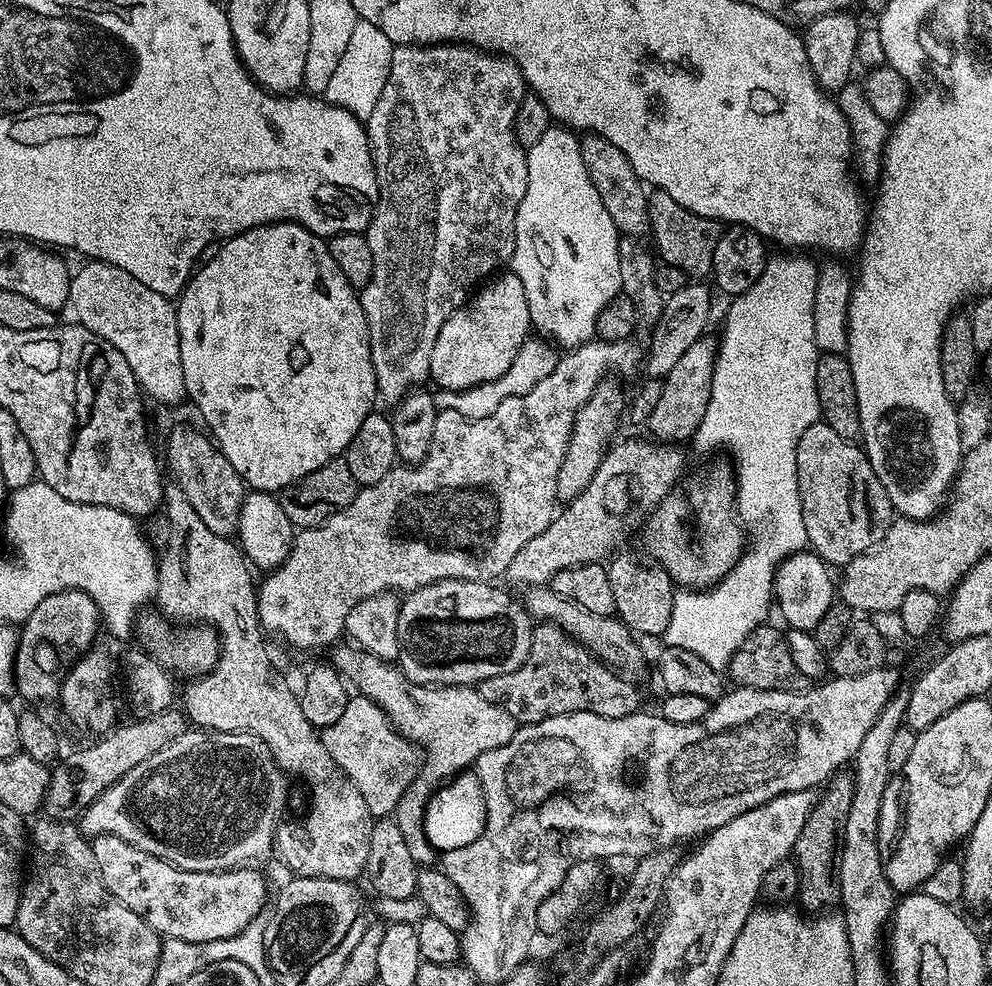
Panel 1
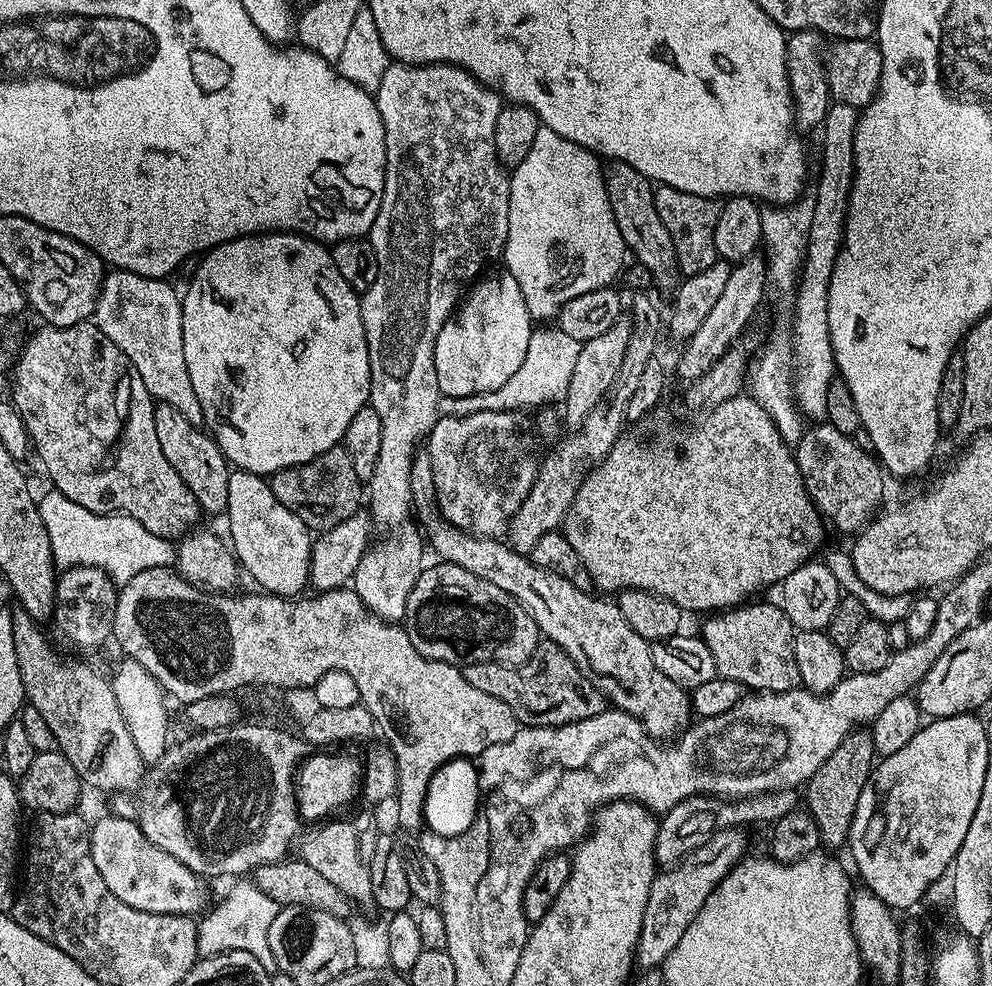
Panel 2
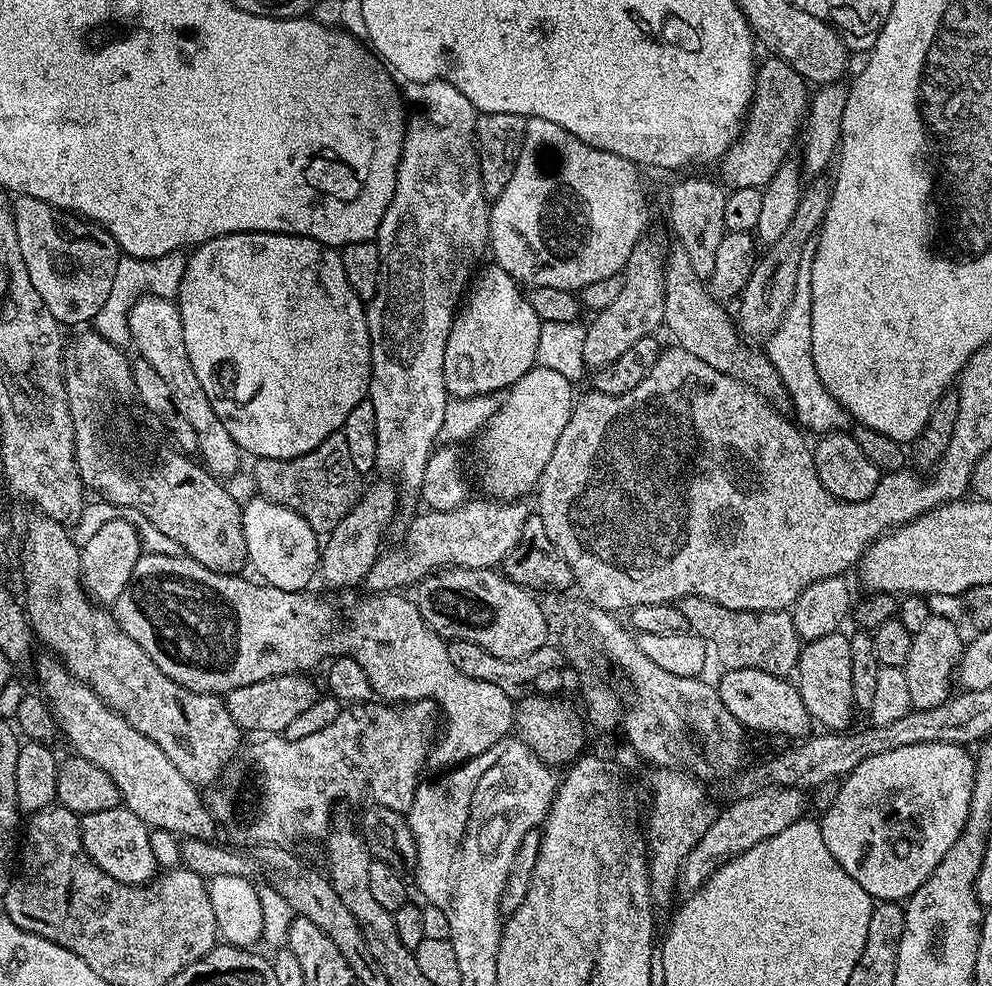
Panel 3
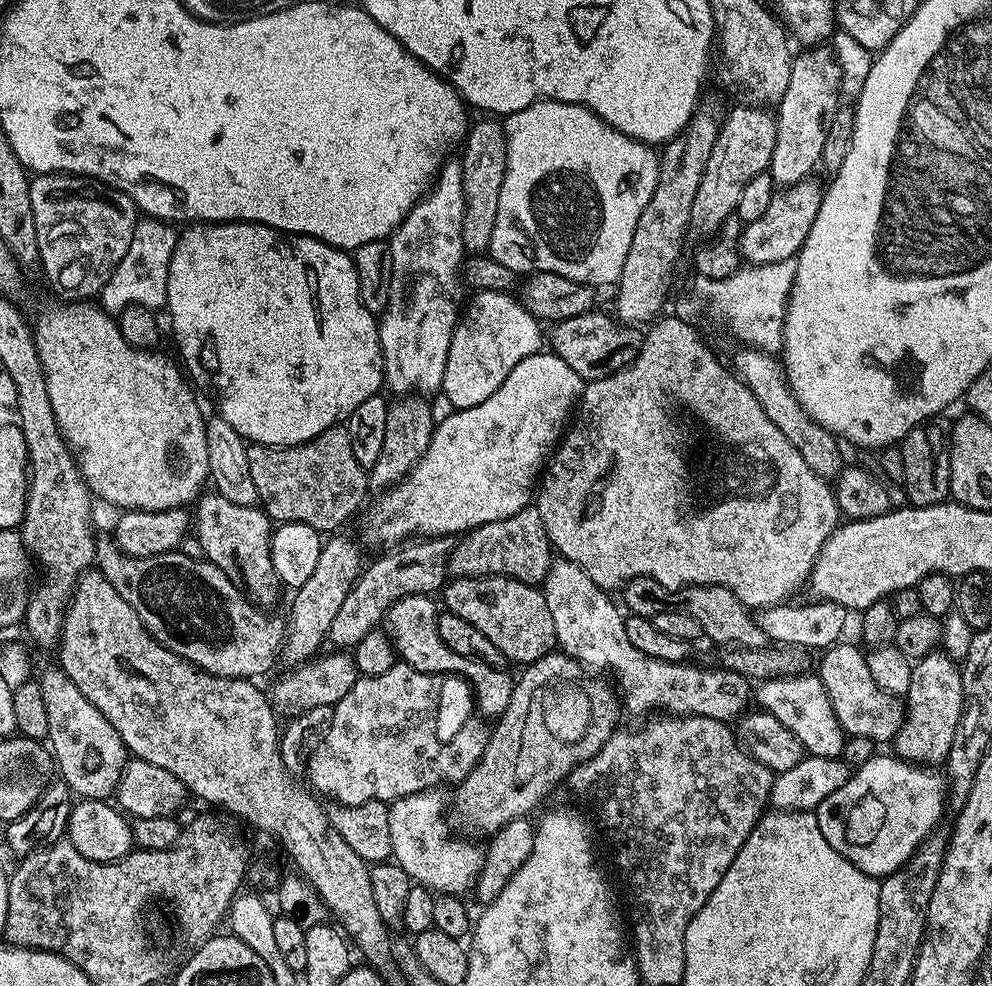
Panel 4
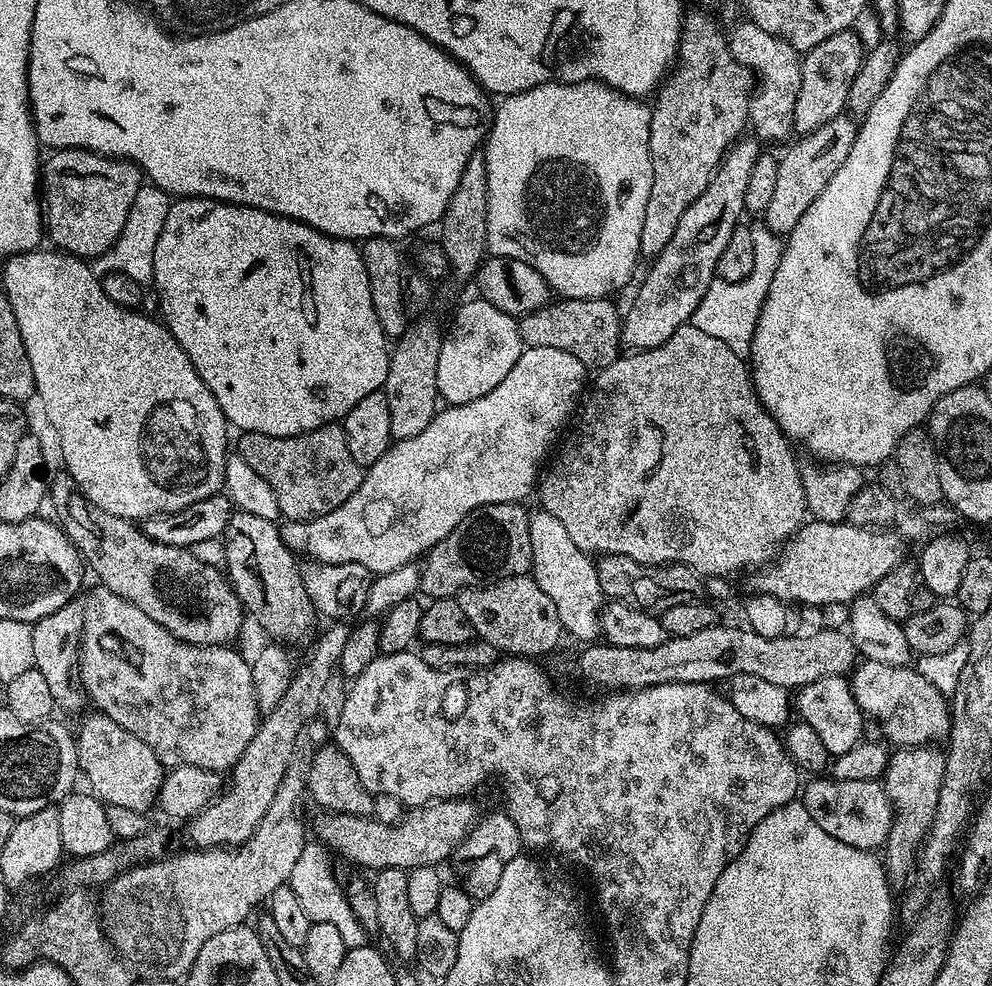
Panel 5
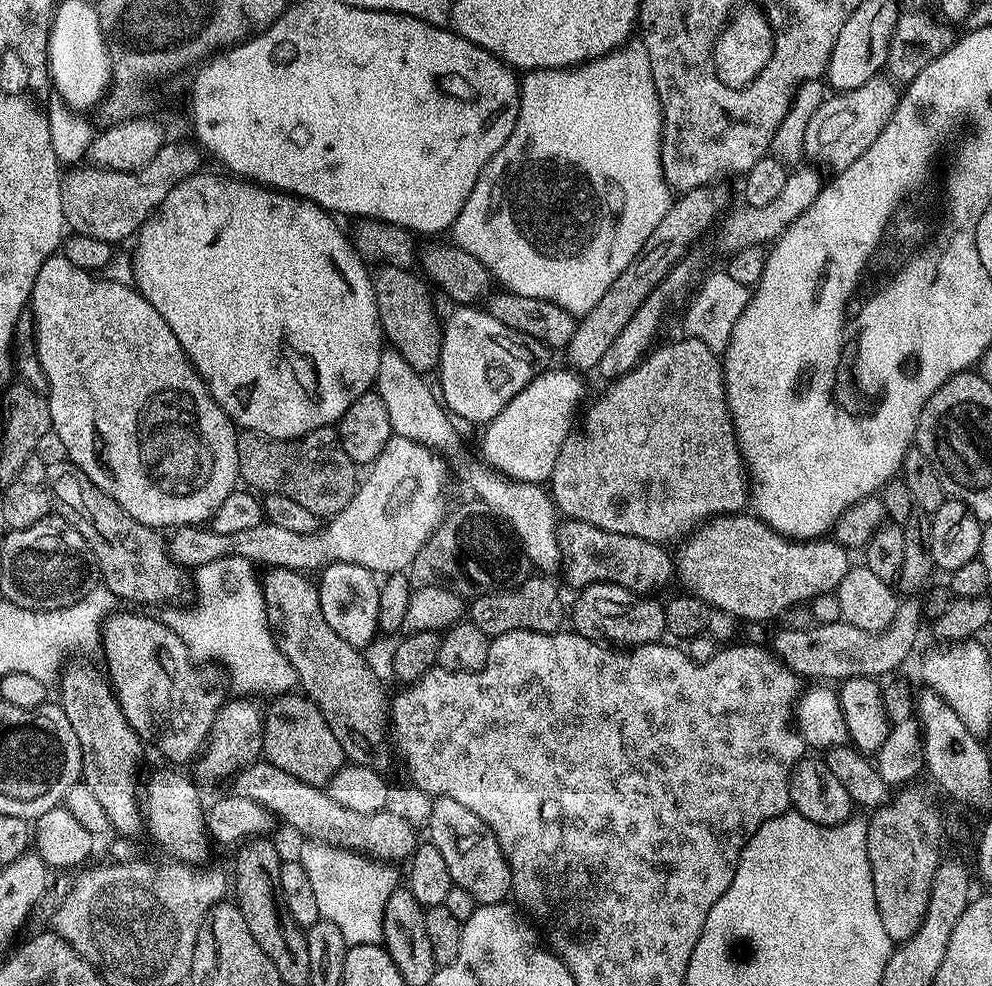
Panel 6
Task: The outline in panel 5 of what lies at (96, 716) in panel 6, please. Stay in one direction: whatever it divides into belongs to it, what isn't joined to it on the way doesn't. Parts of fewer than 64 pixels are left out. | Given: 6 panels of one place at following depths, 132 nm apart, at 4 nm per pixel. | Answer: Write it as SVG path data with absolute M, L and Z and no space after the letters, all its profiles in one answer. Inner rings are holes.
M79 599L71 600L62 610L32 624L32 662L35 668L42 670L46 683L50 685L50 694L54 694L57 709L65 708L76 712L86 704L86 693L78 683L78 665L80 662L80 639L84 629L84 605Z

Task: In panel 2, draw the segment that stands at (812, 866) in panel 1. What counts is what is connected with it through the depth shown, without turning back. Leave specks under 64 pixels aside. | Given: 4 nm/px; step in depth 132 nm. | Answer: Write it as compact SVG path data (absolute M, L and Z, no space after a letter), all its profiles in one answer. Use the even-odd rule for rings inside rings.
M857 730L846 734L834 754L830 754L830 758L826 758L826 762L822 762L822 766L818 766L818 770L808 779L803 789L804 796L802 792L802 800L803 803L804 800L808 803L806 811L812 816L820 835L820 844L825 849L843 849L847 845L854 810L858 810L858 798L862 798L862 790L872 777L877 760L871 731Z

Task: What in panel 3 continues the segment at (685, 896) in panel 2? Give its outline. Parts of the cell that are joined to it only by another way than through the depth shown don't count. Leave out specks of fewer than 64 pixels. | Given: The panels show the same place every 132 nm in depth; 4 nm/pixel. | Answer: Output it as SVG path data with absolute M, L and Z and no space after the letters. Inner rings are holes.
M763 788L741 800L732 800L729 808L724 808L721 812L719 809L715 813L710 830L706 830L706 834L702 834L698 846L694 846L694 850L690 850L690 854L684 860L684 865L680 867L679 883L683 887L685 884L688 890L701 888L705 880L709 876L713 876L717 868L721 868L733 856L750 850L750 846L758 846L758 842L762 842L766 838L774 838L774 834L782 834L782 830L786 830L786 826L794 826L794 822L805 819L804 802L806 806L805 793L799 788Z

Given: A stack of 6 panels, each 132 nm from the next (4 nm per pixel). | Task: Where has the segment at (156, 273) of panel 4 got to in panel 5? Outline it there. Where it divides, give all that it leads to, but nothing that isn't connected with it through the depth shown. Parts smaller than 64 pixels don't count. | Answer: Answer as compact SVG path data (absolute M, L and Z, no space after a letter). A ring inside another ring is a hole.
M153 184L141 185L136 190L134 204L127 215L122 234L115 240L109 252L95 257L90 264L91 270L103 278L106 273L122 273L128 278L133 278L138 286L151 283L153 278L154 249L158 238L161 237L162 228L172 205L172 198Z

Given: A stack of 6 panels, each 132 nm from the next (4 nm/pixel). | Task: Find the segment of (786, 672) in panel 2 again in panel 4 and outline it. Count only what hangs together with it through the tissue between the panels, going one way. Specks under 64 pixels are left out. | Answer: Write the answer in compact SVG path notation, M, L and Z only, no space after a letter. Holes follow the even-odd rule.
M635 576L623 585L623 607L633 616L647 616L649 618L663 612L677 612L688 614L698 622L701 633L709 636L716 644L729 644L729 649L756 649L765 647L770 636L767 631L760 629L753 613L730 590L717 584L690 584L670 591L666 586L654 582L652 576Z

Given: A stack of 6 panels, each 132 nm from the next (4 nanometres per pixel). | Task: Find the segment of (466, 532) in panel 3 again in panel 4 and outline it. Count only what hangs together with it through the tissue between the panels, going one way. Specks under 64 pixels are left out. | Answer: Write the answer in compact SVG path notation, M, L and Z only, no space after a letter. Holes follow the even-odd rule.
M413 538L403 544L389 547L372 565L365 567L356 579L356 585L346 594L346 602L334 617L328 631L327 643L336 650L352 650L366 634L381 627L380 619L390 609L395 609L407 596L420 596L423 592L439 593L446 583L448 553L453 541L448 538Z

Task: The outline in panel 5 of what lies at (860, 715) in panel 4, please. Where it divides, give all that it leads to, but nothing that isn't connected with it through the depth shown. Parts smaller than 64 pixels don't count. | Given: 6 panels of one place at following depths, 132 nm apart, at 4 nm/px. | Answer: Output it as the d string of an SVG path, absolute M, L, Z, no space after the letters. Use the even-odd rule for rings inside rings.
M861 659L850 672L850 683L860 711L864 713L867 719L878 721L883 732L883 739L889 745L901 748L917 748L919 744L932 746L937 742L947 741L948 733L952 729L952 713L949 701L946 699L945 693L940 692L928 682L915 667L890 666L882 662Z

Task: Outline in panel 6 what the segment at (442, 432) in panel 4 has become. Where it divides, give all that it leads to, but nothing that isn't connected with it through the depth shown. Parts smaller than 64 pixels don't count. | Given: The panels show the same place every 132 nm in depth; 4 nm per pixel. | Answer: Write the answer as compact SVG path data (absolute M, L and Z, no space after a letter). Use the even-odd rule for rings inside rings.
M549 367L533 376L490 423L483 425L480 452L487 467L496 469L510 480L538 485L551 481L558 450L562 450L562 442L566 442L574 427L576 407L584 396L581 373L563 367ZM393 434L390 442L386 442L382 454L378 454L376 463L367 469L368 477L359 481L354 498L350 498L348 505L325 523L328 524L325 528L323 525L314 532L294 534L294 530L285 530L283 526L265 522L250 530L238 530L238 534L227 536L204 526L189 526L175 529L167 537L168 555L185 570L195 570L223 556L234 555L251 560L256 566L264 564L265 569L289 568L305 574L323 570L329 564L362 566L373 574L404 572L411 569L418 550L422 550L424 543L436 533L436 528L445 518L444 487L448 484L448 468L444 465L444 459L439 452L433 452L410 438Z

